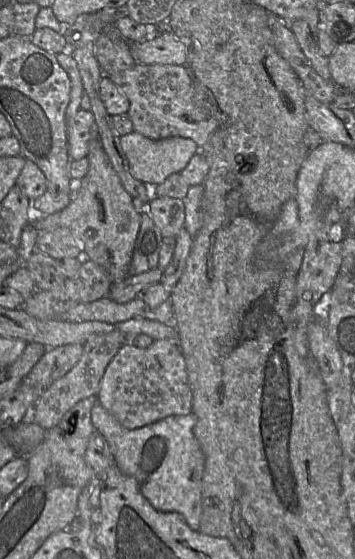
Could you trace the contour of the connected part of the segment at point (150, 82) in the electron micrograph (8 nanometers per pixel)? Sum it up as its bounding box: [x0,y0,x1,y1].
[107,63,218,149]

